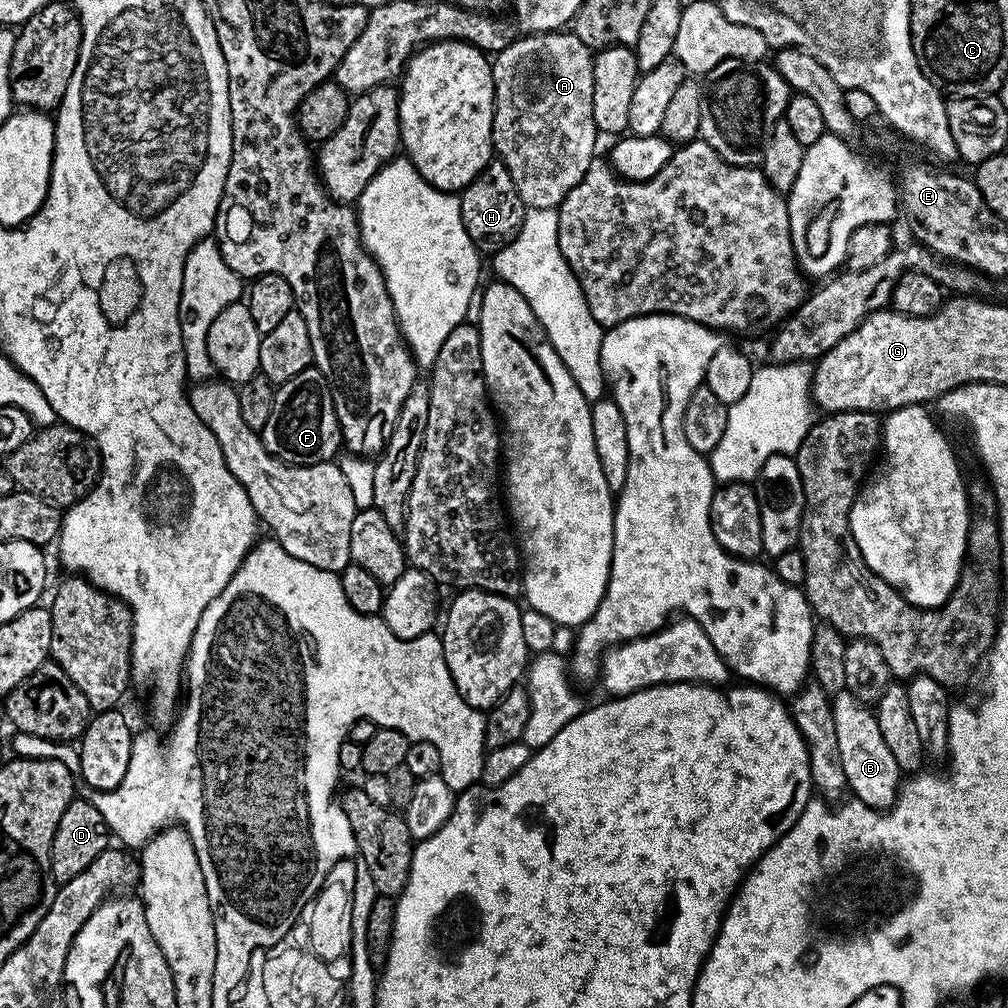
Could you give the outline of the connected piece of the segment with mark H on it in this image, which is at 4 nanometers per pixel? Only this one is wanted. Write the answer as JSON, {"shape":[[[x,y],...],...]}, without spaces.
{"shape":[[[499,158],[491,160],[482,174],[464,187],[459,197],[462,222],[479,253],[495,254],[520,233],[526,209],[514,186],[514,178],[510,178],[510,170],[506,170]]]}

